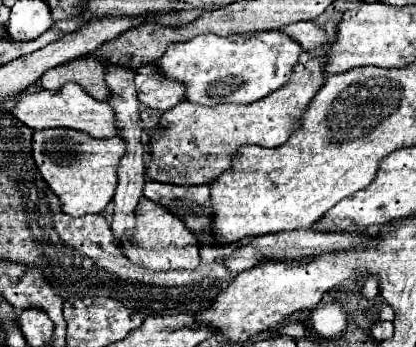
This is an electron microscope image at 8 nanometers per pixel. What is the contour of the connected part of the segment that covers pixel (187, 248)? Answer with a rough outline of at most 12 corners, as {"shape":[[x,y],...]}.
{"shape":[[159,203],[135,209],[133,263],[153,271],[199,267],[195,235]]}

